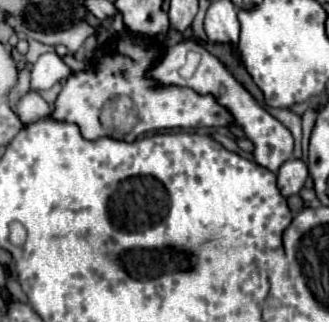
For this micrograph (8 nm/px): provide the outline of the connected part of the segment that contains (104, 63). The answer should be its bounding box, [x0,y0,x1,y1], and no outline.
[52,37,232,139]

